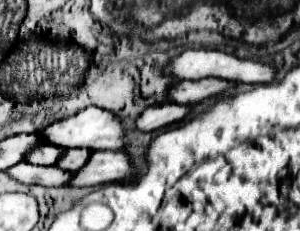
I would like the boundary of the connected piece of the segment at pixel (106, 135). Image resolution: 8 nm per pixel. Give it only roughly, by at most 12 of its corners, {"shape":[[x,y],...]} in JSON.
{"shape":[[98,107],[40,129],[66,149],[122,151],[122,119]]}

